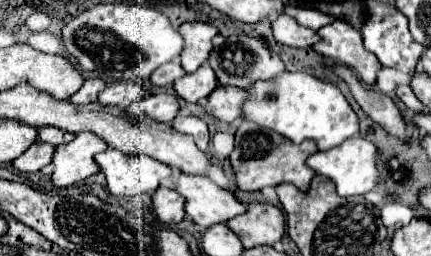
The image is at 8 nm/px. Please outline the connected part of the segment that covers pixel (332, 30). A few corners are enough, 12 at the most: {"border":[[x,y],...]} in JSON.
{"border":[[342,20],[318,30],[314,52],[372,86],[380,62]]}

